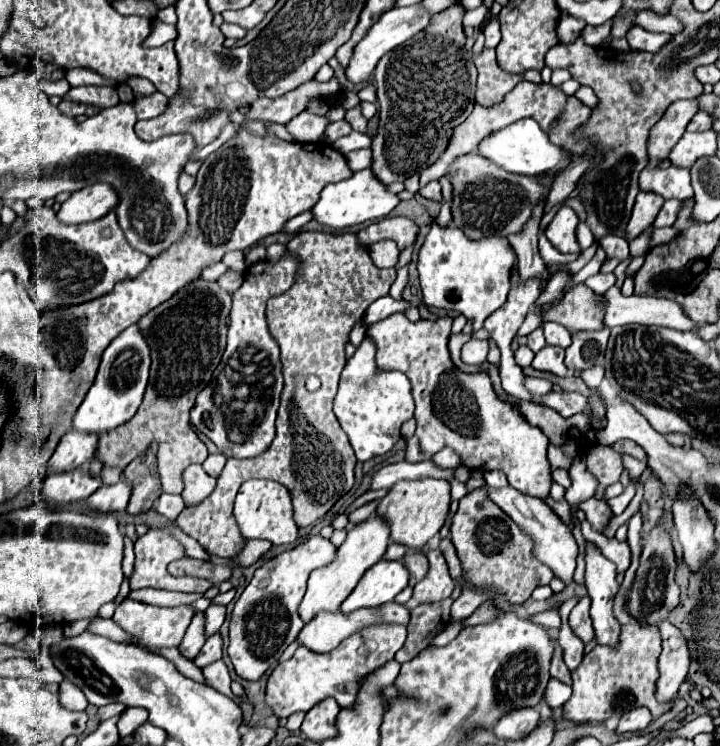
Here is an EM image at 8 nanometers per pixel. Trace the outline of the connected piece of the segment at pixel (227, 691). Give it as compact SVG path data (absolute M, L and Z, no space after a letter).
M219 659L215 663L211 663L209 667L203 669L203 675L207 679L207 683L211 687L215 687L219 693L227 695L227 697L233 699L236 703L240 702L240 698L234 695L231 691L229 683L231 683L231 677L229 677L229 671L227 671L227 665Z

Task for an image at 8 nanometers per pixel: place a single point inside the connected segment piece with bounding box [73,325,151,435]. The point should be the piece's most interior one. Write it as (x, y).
(116, 395)

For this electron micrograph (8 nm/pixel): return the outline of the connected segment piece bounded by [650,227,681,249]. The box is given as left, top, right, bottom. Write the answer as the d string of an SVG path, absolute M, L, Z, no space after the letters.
M663 227L663 229L654 229L650 248L661 245L661 243L669 243L675 235L679 235L681 231L677 231L677 229L673 229L673 227Z

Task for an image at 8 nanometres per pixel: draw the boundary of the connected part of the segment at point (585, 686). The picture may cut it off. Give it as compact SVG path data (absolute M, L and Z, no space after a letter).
M633 621L621 627L619 643L615 647L595 645L593 651L585 653L581 665L571 671L571 699L563 705L563 717L575 723L603 723L605 719L639 707L651 709L653 717L671 709L671 703L663 705L655 701L655 681L659 677L657 657L661 653L661 635L657 625Z

